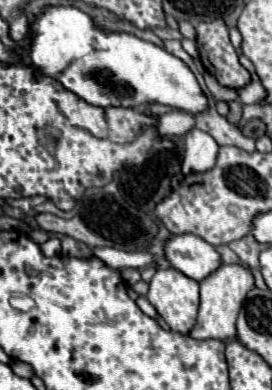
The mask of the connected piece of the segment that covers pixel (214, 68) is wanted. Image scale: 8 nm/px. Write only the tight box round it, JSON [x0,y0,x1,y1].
[196,19,250,89]

